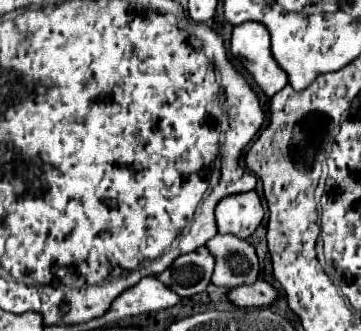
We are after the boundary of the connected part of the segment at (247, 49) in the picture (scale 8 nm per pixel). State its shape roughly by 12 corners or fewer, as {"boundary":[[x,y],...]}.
{"boundary":[[247,21],[233,29],[231,55],[267,97],[287,85],[269,33]]}

